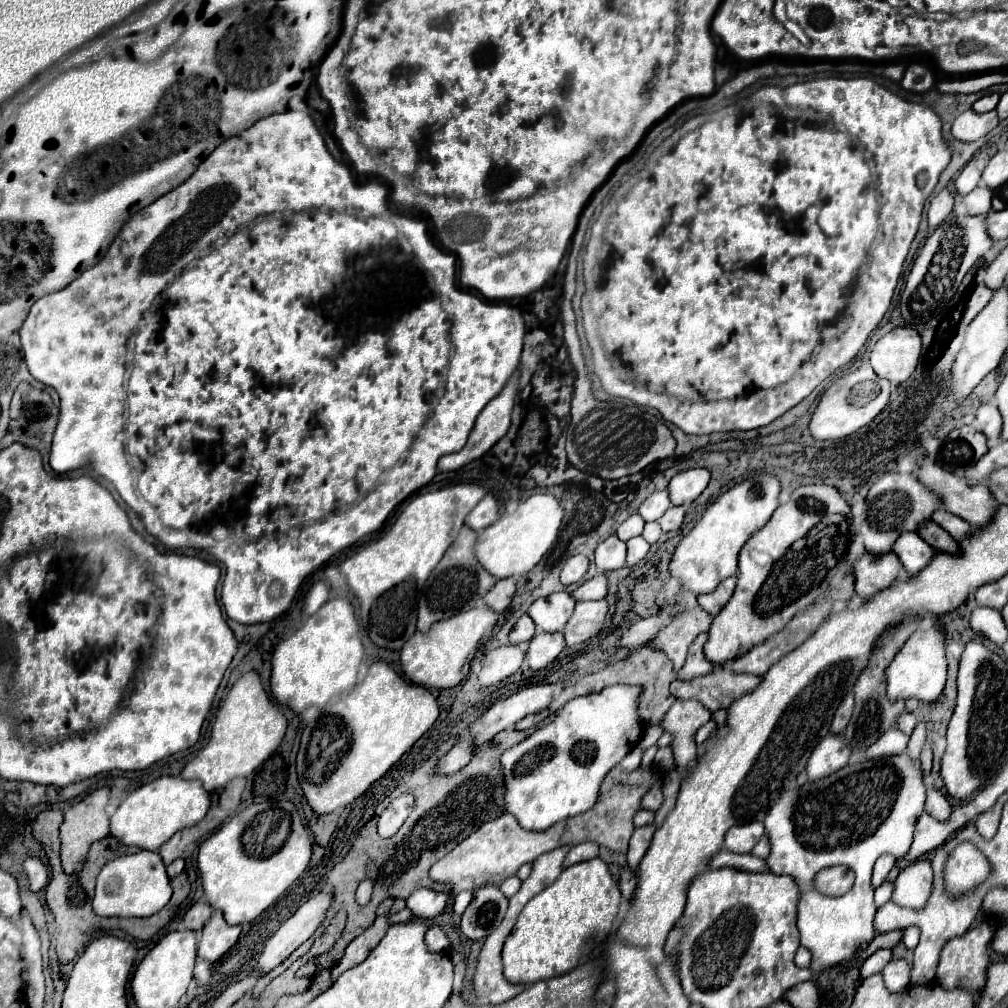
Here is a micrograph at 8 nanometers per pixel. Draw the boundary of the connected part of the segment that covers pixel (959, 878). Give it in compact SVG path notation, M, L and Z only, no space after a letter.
M962 842L948 858L946 864L946 888L948 894L960 896L962 892L968 892L982 884L990 874L990 864L978 848L974 848L970 842Z

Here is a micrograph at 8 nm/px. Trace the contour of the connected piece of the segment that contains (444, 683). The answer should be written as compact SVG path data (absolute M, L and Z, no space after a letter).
M482 606L458 616L450 616L450 620L440 620L426 634L416 632L400 650L400 664L406 678L424 688L452 688L460 684L468 674L470 654L478 650L484 634L494 628L496 622L498 614L492 608Z

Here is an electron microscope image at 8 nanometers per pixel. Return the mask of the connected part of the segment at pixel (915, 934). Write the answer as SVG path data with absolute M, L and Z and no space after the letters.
M910 926L910 928L906 928L902 942L904 942L904 946L906 946L908 950L914 950L916 944L918 944L918 938L920 938L920 930L914 928L914 926Z

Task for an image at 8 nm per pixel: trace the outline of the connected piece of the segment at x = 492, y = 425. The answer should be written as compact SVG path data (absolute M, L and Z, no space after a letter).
M520 368L514 372L514 376L510 376L510 384L506 384L506 388L502 388L502 392L494 400L490 400L490 404L482 410L482 414L476 420L474 432L466 442L466 448L462 448L456 454L446 454L440 458L438 462L440 472L458 470L464 464L484 456L508 432L510 414L518 394L518 382L520 382Z

